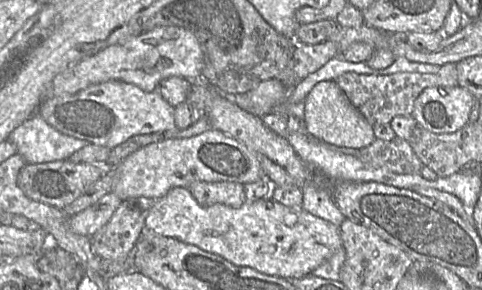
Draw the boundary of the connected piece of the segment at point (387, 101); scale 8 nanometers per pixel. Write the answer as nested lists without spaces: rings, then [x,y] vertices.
[[[455,63],[444,64],[436,74],[399,72],[389,75],[366,75],[346,72],[335,82],[344,91],[352,105],[374,127],[389,124],[397,116],[413,116],[414,104],[423,90],[429,87],[457,86]]]

